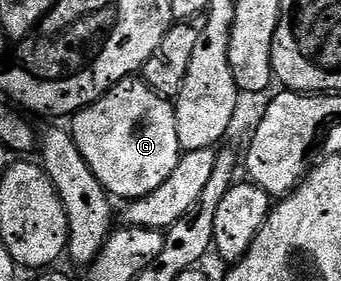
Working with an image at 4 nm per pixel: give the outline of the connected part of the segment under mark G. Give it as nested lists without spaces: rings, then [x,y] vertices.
[[[142,78],[117,82],[97,102],[74,113],[71,122],[69,131],[81,158],[85,158],[103,189],[112,197],[120,196],[123,202],[153,194],[177,170],[181,149],[175,105],[168,97],[153,91]]]

